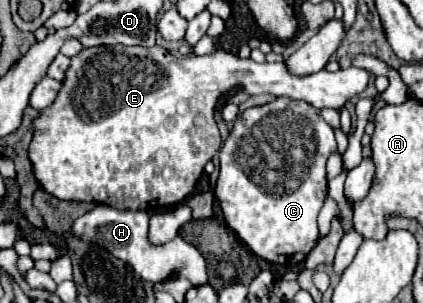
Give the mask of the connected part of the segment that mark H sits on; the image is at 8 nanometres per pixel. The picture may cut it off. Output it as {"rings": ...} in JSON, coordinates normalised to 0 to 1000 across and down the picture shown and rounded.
{"rings":[[[227,677],[217,696],[175,723],[161,769],[170,782],[194,789],[194,795],[227,802],[241,822],[260,828],[274,855],[307,868],[317,881],[317,894],[340,927],[369,934],[369,927],[392,927],[392,921],[411,914],[411,921],[444,921],[459,947],[487,941],[487,927],[492,927],[482,848],[473,842],[473,828],[463,815],[444,809],[430,782],[416,782],[378,815],[350,802],[350,789],[345,789],[350,703],[345,696],[279,696],[279,690],[265,690],[255,677]]]}

